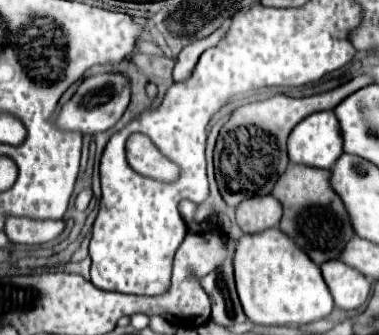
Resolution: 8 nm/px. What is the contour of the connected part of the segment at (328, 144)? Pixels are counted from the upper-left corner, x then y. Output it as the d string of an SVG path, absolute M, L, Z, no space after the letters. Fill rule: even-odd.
M313 113L297 123L287 141L287 153L291 163L331 169L343 153L341 129L335 113Z

